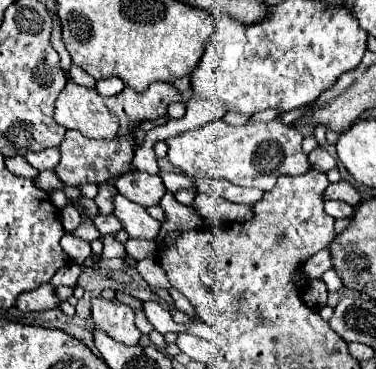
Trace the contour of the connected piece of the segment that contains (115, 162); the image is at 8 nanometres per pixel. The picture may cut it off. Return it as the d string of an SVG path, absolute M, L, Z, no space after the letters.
M138 121L136 125L132 125L132 129L130 129L128 135L120 135L120 137L114 137L114 139L100 139L100 141L86 139L78 131L66 131L66 137L60 143L60 155L62 155L62 159L60 159L58 167L54 169L56 175L58 175L58 179L64 185L80 187L80 185L86 185L86 183L104 183L110 177L120 177L124 173L136 171L132 167L134 149L136 149L134 133L140 127L140 123L142 121Z

